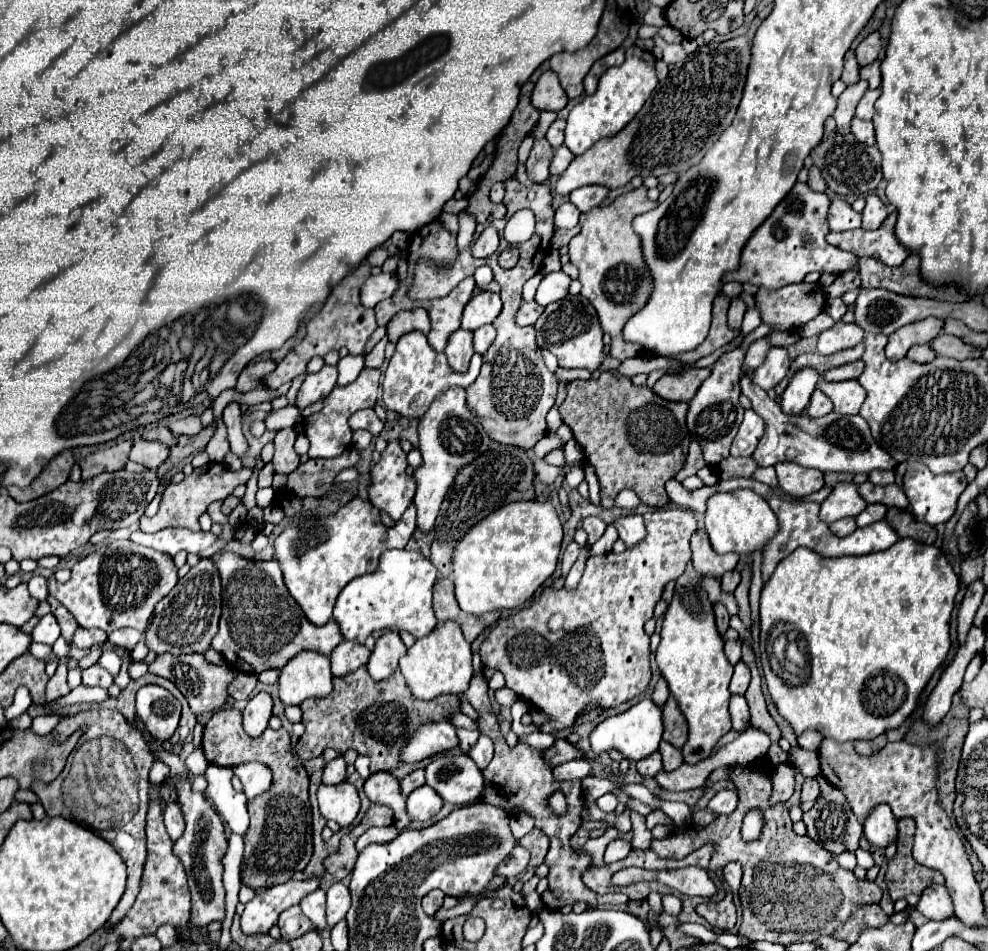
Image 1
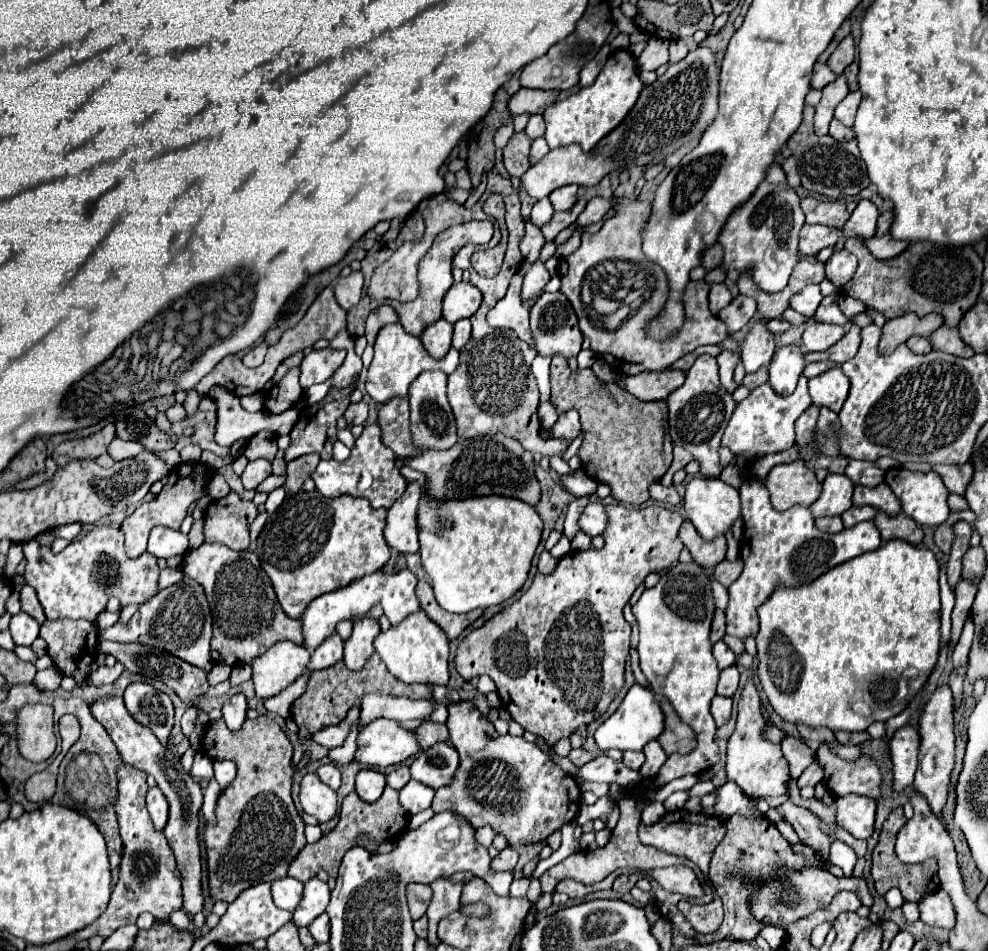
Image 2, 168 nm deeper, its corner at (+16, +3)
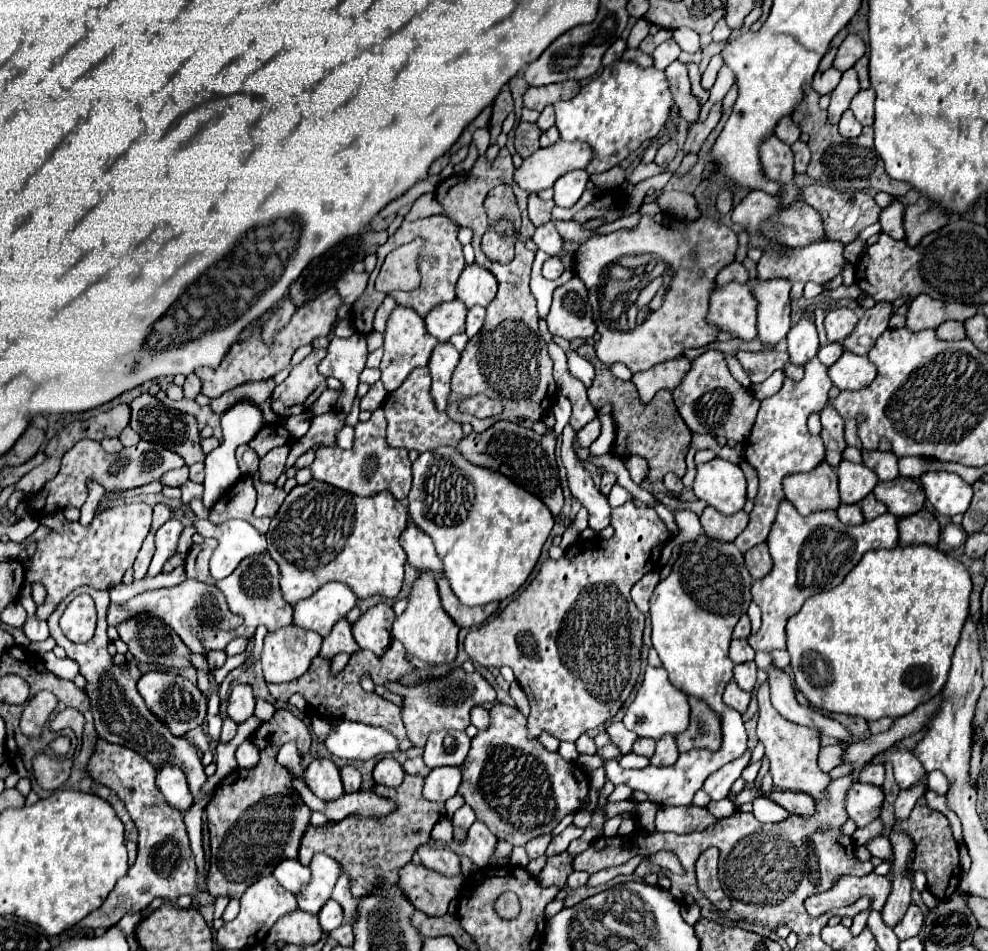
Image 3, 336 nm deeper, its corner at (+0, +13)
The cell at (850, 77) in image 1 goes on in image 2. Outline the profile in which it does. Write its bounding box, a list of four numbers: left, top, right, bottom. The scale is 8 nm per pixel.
[812,63,836,89]

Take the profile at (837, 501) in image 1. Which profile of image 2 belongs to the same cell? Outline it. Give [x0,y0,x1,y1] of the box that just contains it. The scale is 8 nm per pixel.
[810,473,854,519]

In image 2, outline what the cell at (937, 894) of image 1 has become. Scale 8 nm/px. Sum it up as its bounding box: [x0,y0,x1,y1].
[918,889,954,929]

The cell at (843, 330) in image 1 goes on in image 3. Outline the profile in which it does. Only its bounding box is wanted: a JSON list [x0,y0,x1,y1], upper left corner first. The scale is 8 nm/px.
[824,307,858,341]

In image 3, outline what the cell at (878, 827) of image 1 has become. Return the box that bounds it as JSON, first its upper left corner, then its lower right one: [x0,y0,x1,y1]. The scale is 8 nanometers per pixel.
[844,783,884,827]

